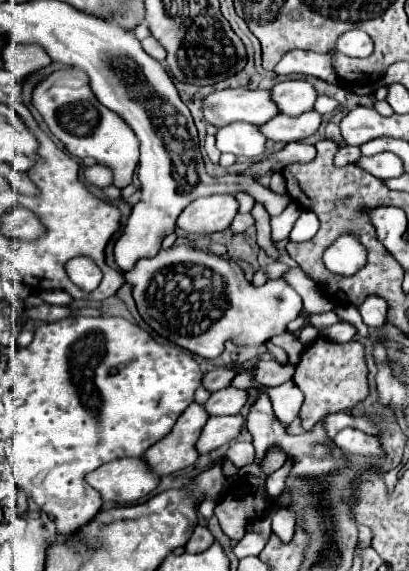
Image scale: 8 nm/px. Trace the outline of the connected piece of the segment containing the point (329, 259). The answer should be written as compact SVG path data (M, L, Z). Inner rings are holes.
M340 235L326 250L323 262L332 273L350 276L366 265L366 247L358 235Z

